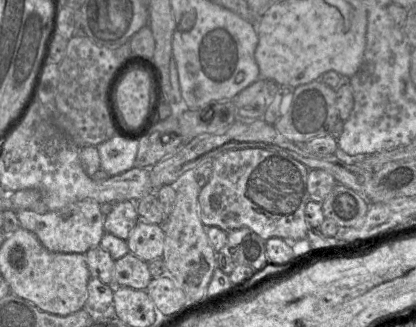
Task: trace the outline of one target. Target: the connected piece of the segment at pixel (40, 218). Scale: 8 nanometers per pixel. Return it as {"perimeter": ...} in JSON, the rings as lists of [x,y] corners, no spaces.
{"perimeter":[[[85,199],[73,203],[59,211],[37,213],[31,210],[16,211],[20,226],[34,233],[42,245],[52,252],[86,254],[90,249],[100,246],[101,239],[106,233],[104,222],[106,215],[101,211],[101,205],[93,199]]]}

